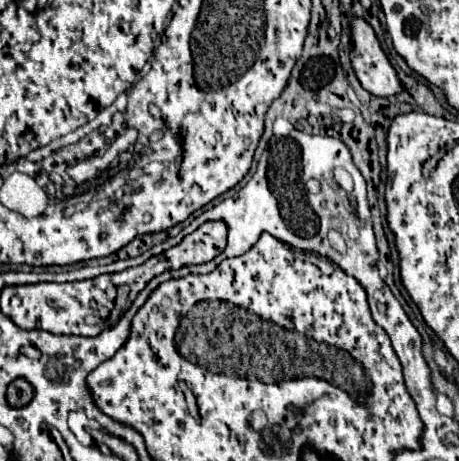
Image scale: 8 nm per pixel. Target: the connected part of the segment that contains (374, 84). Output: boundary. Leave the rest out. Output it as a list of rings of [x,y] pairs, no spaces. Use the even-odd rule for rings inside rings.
[[[364,19],[352,21],[352,67],[362,87],[376,97],[394,97],[404,85],[380,47],[374,29]]]

